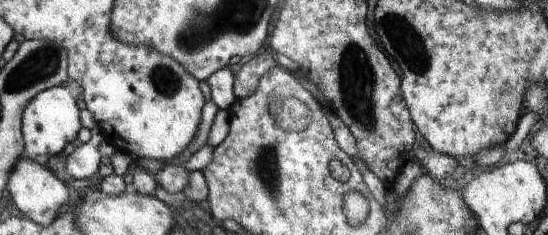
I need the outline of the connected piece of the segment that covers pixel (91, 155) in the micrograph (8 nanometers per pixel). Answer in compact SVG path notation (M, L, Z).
M95 124L89 131L90 140L79 144L66 160L66 170L76 180L94 176L101 165L101 155L98 152L98 144L104 140L101 128Z

